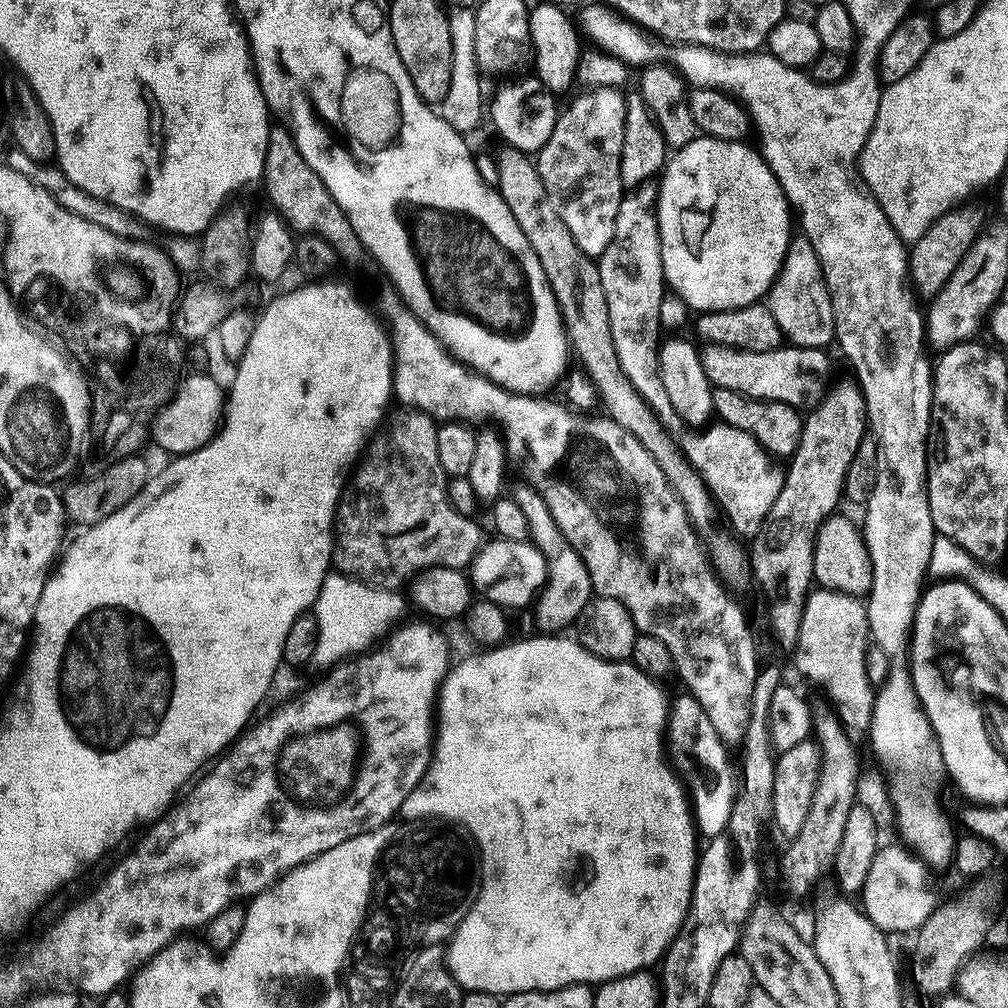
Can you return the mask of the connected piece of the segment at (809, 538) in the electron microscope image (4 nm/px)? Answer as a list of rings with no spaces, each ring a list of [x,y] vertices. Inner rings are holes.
[[[848,378],[848,380],[840,380],[836,385],[834,384],[825,391],[820,403],[807,413],[804,429],[800,435],[800,445],[796,447],[796,453],[786,464],[782,490],[778,494],[778,498],[774,498],[774,506],[770,506],[770,514],[760,530],[760,535],[751,541],[751,575],[768,595],[768,604],[772,607],[768,612],[768,618],[772,622],[777,642],[789,650],[795,649],[799,645],[804,601],[808,599],[809,591],[814,584],[812,563],[814,562],[816,535],[825,520],[837,511],[836,503],[844,496],[846,470],[850,470],[850,462],[854,462],[854,454],[858,454],[858,446],[870,428],[864,391],[860,389],[855,379]]]

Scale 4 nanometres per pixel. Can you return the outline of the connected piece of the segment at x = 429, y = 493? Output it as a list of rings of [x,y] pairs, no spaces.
[[[393,411],[368,441],[362,459],[355,465],[340,496],[336,505],[331,563],[337,573],[363,580],[375,588],[393,590],[403,589],[425,568],[467,569],[482,543],[477,521],[458,514],[458,510],[450,506],[449,477],[442,470],[442,462],[438,462],[437,421],[431,420],[425,412],[399,411]]]

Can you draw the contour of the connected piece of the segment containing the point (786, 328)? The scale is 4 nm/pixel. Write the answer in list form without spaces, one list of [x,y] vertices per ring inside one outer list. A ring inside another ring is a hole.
[[[796,234],[788,241],[788,249],[772,288],[768,291],[766,303],[774,322],[778,322],[781,333],[788,336],[798,348],[827,349],[836,335],[834,310],[830,302],[828,287],[824,281],[824,271],[814,254],[814,246],[802,234]]]

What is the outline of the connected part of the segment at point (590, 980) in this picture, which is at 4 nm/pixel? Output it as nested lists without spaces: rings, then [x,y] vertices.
[[[535,634],[529,640],[516,640],[506,642],[501,646],[492,646],[487,650],[480,650],[477,656],[468,656],[461,664],[453,663],[448,669],[448,674],[440,684],[438,699],[434,704],[434,743],[432,745],[432,761],[428,763],[428,769],[424,777],[420,779],[420,785],[408,795],[406,802],[402,802],[399,815],[405,821],[426,820],[435,818],[461,824],[467,828],[469,834],[476,840],[480,847],[480,867],[482,875],[480,878],[480,893],[474,902],[474,906],[465,916],[460,919],[454,931],[451,933],[452,941],[446,944],[446,967],[452,973],[461,989],[470,992],[489,992],[501,998],[507,998],[513,992],[549,992],[555,988],[565,988],[571,984],[586,984],[599,986],[607,984],[610,980],[616,980],[619,976],[629,976],[632,972],[643,972],[651,969],[651,964],[659,965],[672,940],[680,933],[680,927],[688,916],[691,906],[692,884],[695,882],[696,864],[698,850],[698,829],[694,823],[689,797],[686,789],[671,763],[666,762],[666,725],[668,723],[669,701],[664,701],[664,692],[657,681],[652,680],[642,670],[638,670],[631,662],[615,662],[603,660],[593,652],[588,652],[580,644],[579,639],[567,640],[564,634]]]

